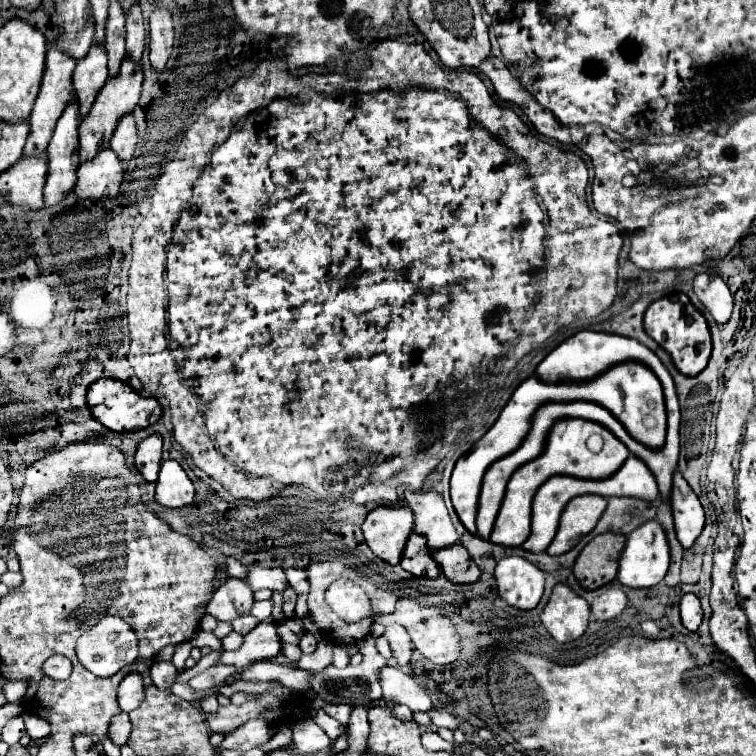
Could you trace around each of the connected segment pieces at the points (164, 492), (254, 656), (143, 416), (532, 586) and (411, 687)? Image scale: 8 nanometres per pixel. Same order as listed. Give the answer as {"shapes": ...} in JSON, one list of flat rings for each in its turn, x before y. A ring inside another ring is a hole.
{"shapes":[[[164,461,156,481,156,501,164,507,184,507,194,499,194,485,178,461]],[[266,619,244,637,244,643,238,651,224,651,218,663,230,663,236,669,246,669,256,661,276,661,276,655,281,649,280,637,276,635,276,623]],[[100,377,88,387,86,403,88,403,88,409,90,409,92,417,96,421,100,421,106,429,116,431,116,433,144,429,144,427,156,423,162,415,162,409,160,409,156,399,142,397,140,393,130,389,130,385,126,385,122,381,116,381,116,379,108,379,108,377]],[[504,557,494,571,498,595,516,609,534,609,544,591,544,573,522,557]],[[388,665,382,667,380,685,384,691,384,699,408,705,412,711,430,711,432,709,432,701,430,701,428,693,416,683,416,679,412,675,406,675,400,669,394,669]]]}

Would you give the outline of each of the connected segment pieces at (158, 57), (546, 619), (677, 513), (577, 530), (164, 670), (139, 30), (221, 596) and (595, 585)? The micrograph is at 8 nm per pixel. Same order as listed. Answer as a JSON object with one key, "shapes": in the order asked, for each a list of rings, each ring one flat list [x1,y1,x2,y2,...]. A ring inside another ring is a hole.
{"shapes":[[[154,9,150,17,150,63,154,71,162,71,174,49,174,25,168,9]],[[564,583,554,587,552,597,540,615,542,625,558,643,570,643,582,637,588,627,588,617,588,603]],[[678,471,674,473,670,505,672,505,674,525,676,525,676,537,680,545,688,549,704,529,704,509,696,493,690,489,686,479]],[[582,495,582,497,570,499,566,509,562,511,558,533,546,553,562,555,564,551,570,551,580,541,580,537,588,535,596,527,604,509,606,509,606,499,600,495,598,497]],[[164,661,164,663,154,663,150,667,150,677,152,677,152,683,158,687,158,689,170,689,172,683,176,681,176,667,172,665,172,661]],[[136,5,126,15,126,55,132,61,140,61,142,51,144,51,144,23,140,5]],[[228,577,212,595,206,613,218,621,234,621,240,615,248,615,254,603,252,589,246,581]],[[604,533,592,539,578,555,572,571,586,591,600,589,616,579,618,559,626,537,620,533]]]}

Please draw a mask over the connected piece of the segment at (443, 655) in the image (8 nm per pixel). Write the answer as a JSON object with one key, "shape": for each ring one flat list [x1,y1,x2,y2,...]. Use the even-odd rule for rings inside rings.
{"shape":[[400,601,400,605,396,607,396,611,392,613,392,621,402,623,410,637,414,647,432,663,436,665,448,665,454,663,460,655,460,635,456,633,454,625,450,623,450,619,444,615,444,609,440,607,422,607,416,601]]}

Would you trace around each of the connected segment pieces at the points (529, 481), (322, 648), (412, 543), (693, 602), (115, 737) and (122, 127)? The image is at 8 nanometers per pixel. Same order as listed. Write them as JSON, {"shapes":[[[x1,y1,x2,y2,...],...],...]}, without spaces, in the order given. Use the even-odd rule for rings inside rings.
{"shapes":[[[562,419,558,421,546,441,546,449,540,457,534,461,522,465,520,469,514,471,514,475,508,481,506,497,502,501,500,513,494,523,494,531,490,535,490,541,496,545,504,547,520,547,528,535,530,535,530,507,532,499,542,483,546,483,554,475,568,475,568,477,578,477,578,479,608,479,614,475,614,471,620,469,620,463,628,459,630,451,616,439,606,427,594,423,594,421,584,421,584,419],[590,435,600,435,604,439,604,447,600,453,590,453,586,447,586,441]],[[320,641,314,653,302,655,300,661,296,661,294,665,300,667,300,669,316,673,316,671,326,669,330,663,332,663,332,643,330,641]],[[412,533,408,537,400,565,402,565,402,569,406,569,408,573,412,573,416,577,432,577,434,579,440,575,440,567,436,567,436,561,432,559,432,553,426,547,426,539,416,533]],[[686,593,680,599,680,615,682,615,682,625,688,631,698,631,702,623,702,607,700,607,700,599,694,593]],[[120,713,116,715,116,719,110,721,108,739,120,747,120,745,126,745,128,737,130,737,130,719,128,719,128,713]],[[128,113,124,115,124,119,120,119,112,135,110,149,118,155,120,161,130,161,134,157,134,147,136,147,136,123,134,123,134,115]]]}

